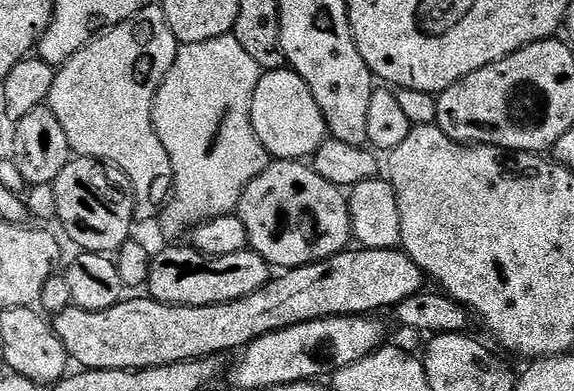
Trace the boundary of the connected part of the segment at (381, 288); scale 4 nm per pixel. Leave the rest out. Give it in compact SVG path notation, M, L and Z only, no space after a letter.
M352 247L325 261L313 265L303 265L273 276L267 285L246 295L242 299L234 299L221 305L194 307L193 305L167 305L161 301L153 301L151 296L136 297L133 301L121 299L117 305L106 311L86 311L71 308L55 314L51 318L52 329L62 339L62 347L66 347L69 358L76 361L81 370L85 369L149 369L162 367L170 363L198 361L201 357L228 355L231 349L242 351L254 339L279 329L285 329L298 323L306 323L323 317L351 317L353 315L376 315L379 309L391 310L401 305L410 295L421 292L425 288L424 272L410 259L408 254L399 248L366 249Z

